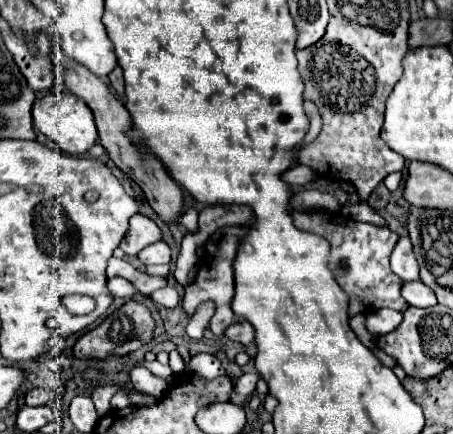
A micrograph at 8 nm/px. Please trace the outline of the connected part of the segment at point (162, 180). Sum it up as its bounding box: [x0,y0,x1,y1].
[54,36,184,224]

